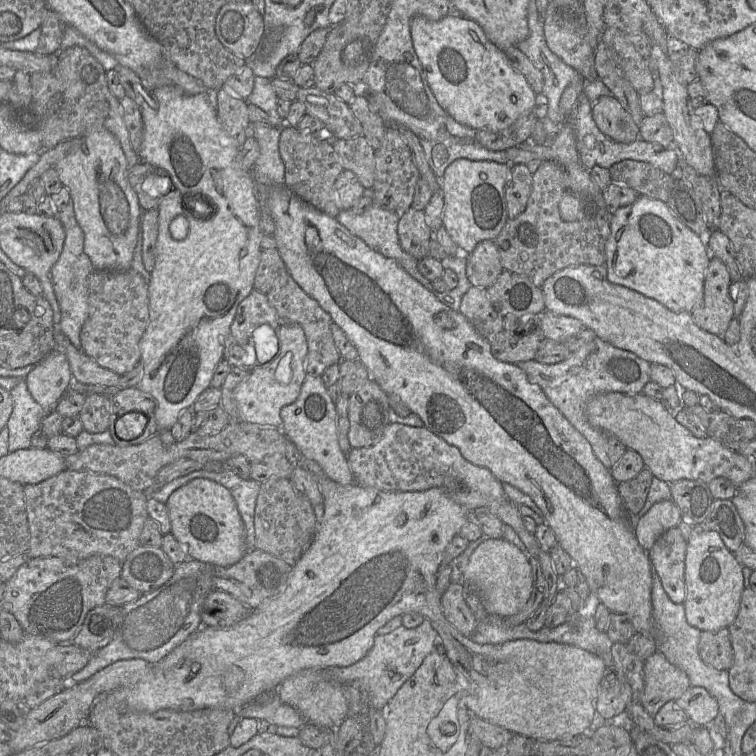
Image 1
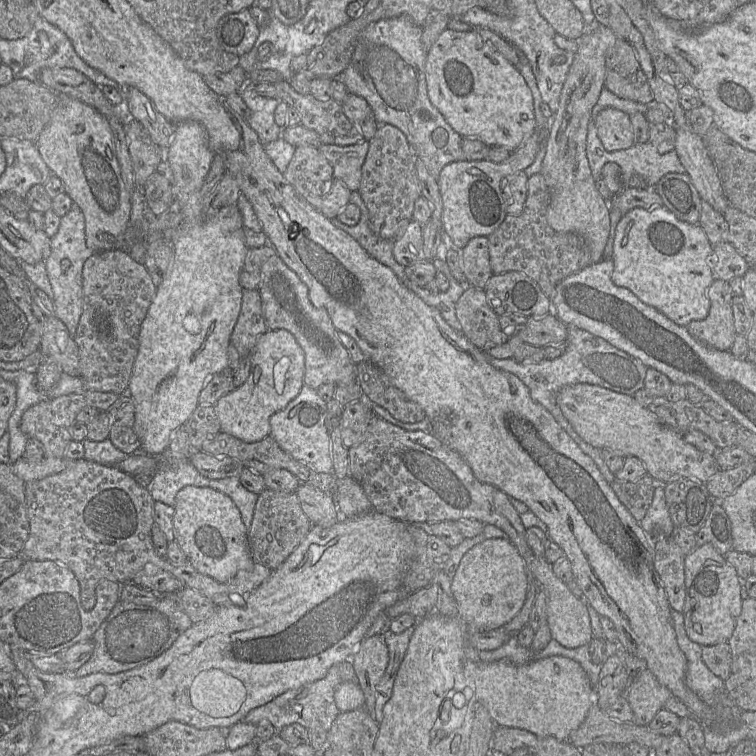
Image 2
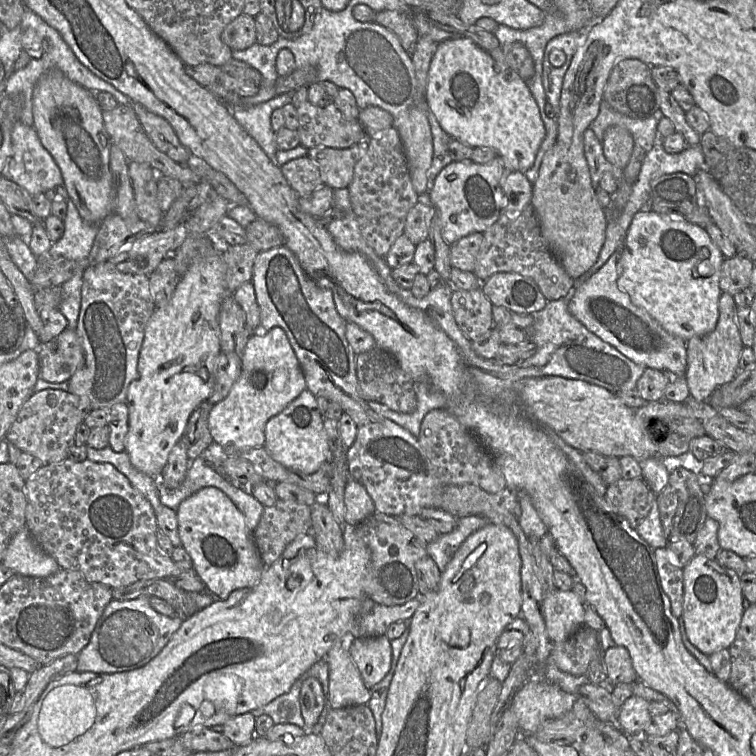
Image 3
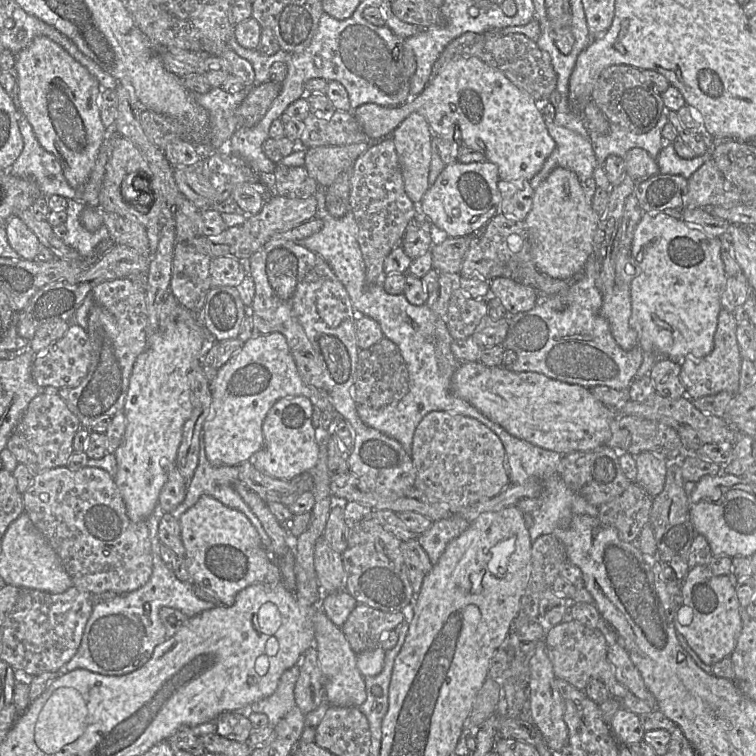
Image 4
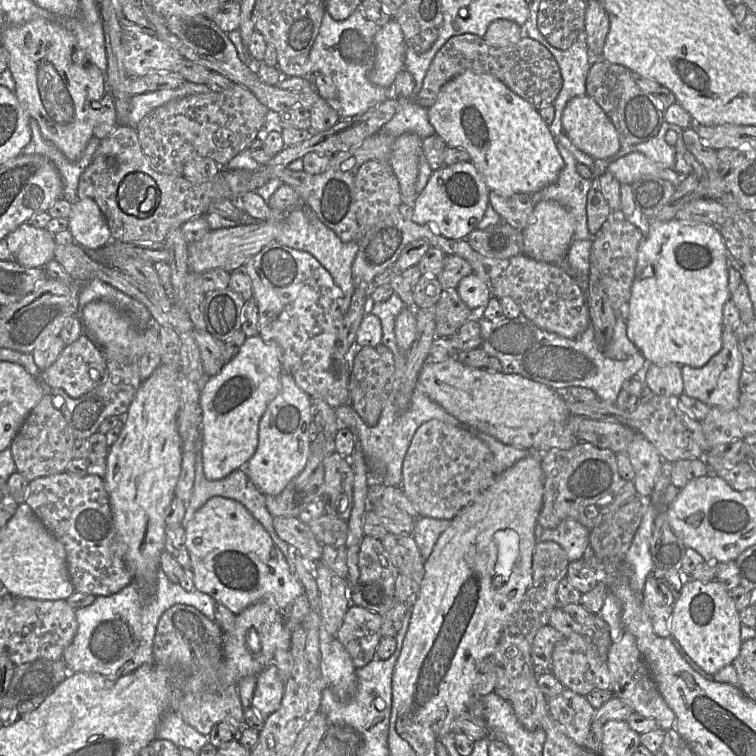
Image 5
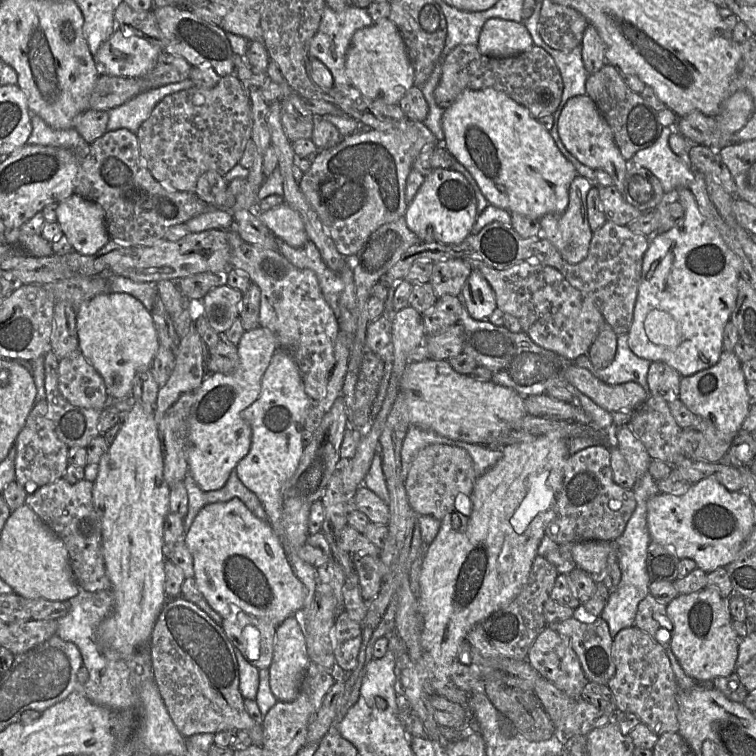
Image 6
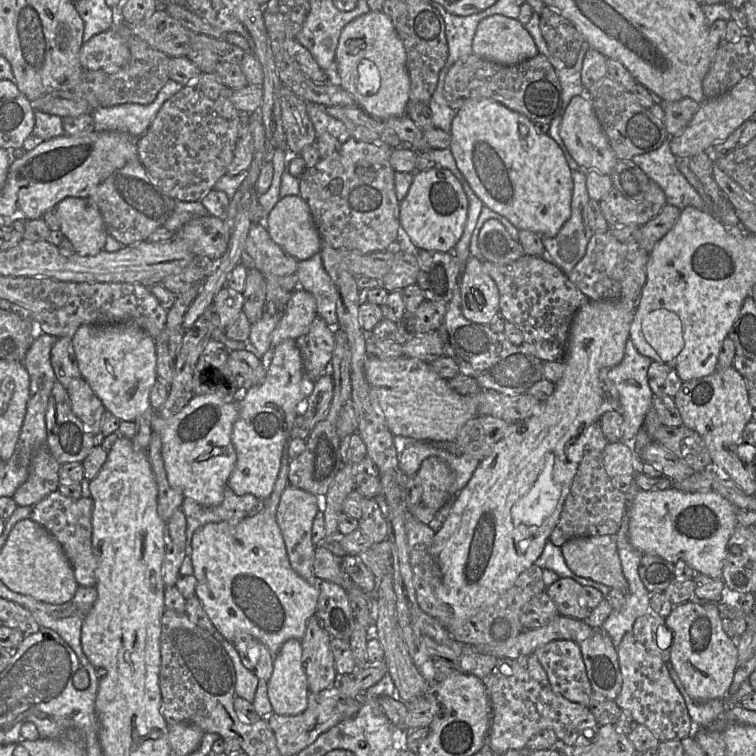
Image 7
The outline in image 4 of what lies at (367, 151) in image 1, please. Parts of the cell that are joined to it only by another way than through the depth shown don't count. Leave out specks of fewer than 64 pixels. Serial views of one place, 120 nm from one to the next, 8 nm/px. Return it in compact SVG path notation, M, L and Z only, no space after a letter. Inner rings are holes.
M368 141L350 145L308 148L304 166L309 175L324 189L332 185L341 173L352 168L355 160L368 148Z

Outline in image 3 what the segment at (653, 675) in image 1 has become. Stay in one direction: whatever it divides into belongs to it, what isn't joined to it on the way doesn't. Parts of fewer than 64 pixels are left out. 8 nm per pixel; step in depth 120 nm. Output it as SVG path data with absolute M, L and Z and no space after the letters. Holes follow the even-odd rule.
M632 695L618 712L616 724L628 737L645 735L645 729L652 715L649 702L642 697Z

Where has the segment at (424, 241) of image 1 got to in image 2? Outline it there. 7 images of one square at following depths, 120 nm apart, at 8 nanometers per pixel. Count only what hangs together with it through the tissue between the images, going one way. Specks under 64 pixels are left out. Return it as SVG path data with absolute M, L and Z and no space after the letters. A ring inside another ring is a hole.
M412 219L394 240L393 255L400 265L405 267L420 260L427 260L423 243L423 227Z

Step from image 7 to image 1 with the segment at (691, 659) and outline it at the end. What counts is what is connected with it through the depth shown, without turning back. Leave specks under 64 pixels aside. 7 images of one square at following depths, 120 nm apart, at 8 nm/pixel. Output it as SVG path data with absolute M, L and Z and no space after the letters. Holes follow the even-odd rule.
M694 526L688 539L685 559L687 622L700 631L717 631L729 627L740 609L744 590L743 566L736 560L715 531L704 531Z

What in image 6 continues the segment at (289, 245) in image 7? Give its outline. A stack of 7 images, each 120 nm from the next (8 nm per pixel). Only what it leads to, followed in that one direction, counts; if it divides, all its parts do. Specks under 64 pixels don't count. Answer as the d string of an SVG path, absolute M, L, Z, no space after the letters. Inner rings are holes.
M286 202L259 213L259 217L276 238L292 247L302 247L309 240L300 214Z

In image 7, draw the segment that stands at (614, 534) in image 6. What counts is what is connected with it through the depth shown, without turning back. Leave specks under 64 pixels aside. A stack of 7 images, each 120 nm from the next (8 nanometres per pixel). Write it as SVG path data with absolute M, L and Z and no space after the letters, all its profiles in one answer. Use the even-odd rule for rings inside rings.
M587 451L579 463L559 521L549 537L555 546L562 547L577 537L615 536L627 511L627 495L611 483L604 467L602 452Z

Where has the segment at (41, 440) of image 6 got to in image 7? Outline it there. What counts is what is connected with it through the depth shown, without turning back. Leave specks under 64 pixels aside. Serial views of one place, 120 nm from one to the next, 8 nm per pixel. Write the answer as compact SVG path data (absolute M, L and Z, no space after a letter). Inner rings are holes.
M48 444L40 447L32 456L28 477L18 487L13 495L15 503L19 506L34 506L60 485L59 464L52 456Z

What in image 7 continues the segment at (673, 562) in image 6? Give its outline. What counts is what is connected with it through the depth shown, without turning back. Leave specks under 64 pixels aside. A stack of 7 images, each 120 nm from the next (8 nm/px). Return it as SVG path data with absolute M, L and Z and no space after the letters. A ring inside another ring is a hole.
M651 554L642 556L638 573L650 595L663 593L669 584L675 580L674 567L675 564L659 556Z

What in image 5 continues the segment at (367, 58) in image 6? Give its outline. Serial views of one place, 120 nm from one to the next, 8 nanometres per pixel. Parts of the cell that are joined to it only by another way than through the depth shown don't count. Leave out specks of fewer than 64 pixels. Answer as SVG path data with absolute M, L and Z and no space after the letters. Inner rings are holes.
M395 19L379 27L375 34L375 59L369 73L371 83L389 88L397 74L405 68L406 43Z

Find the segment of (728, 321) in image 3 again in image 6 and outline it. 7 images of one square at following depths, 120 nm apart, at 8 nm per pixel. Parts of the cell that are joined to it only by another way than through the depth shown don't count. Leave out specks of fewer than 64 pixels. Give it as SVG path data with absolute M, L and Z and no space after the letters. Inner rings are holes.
M722 351L715 365L690 376L681 376L679 399L696 416L709 419L720 431L736 436L750 407L746 382L735 353Z

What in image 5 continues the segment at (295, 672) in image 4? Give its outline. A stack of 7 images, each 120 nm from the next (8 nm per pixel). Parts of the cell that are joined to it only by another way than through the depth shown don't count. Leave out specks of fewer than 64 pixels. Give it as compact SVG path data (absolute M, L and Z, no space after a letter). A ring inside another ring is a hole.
M270 664L257 675L252 707L266 720L280 708L284 691L285 683L279 677L277 667Z

